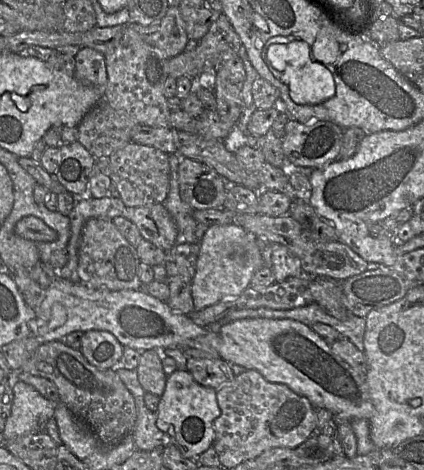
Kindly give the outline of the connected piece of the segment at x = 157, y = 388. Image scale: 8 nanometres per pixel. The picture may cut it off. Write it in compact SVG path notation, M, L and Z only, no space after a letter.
M155 350L143 351L136 368L137 377L143 389L159 398L165 390L167 380L161 359L162 354L160 352L157 353Z

